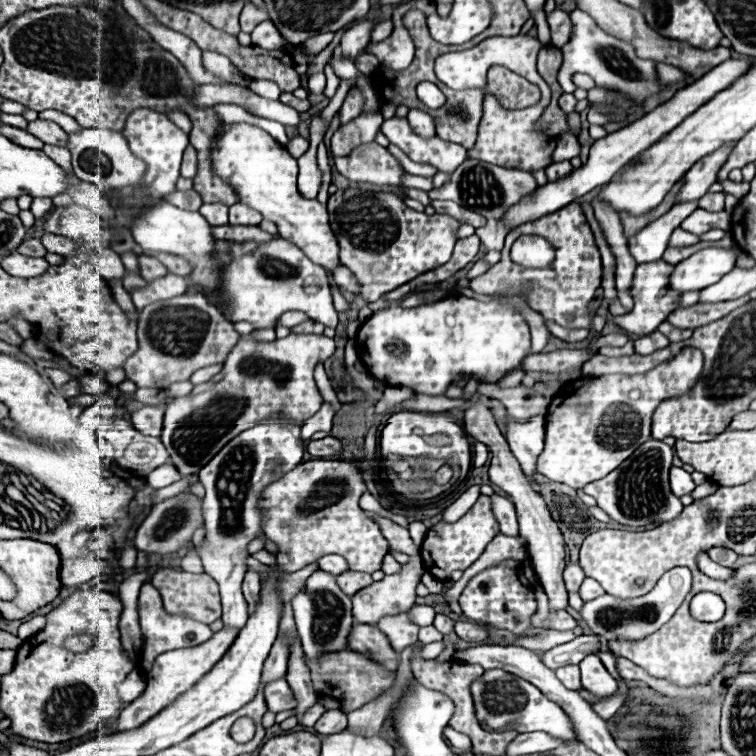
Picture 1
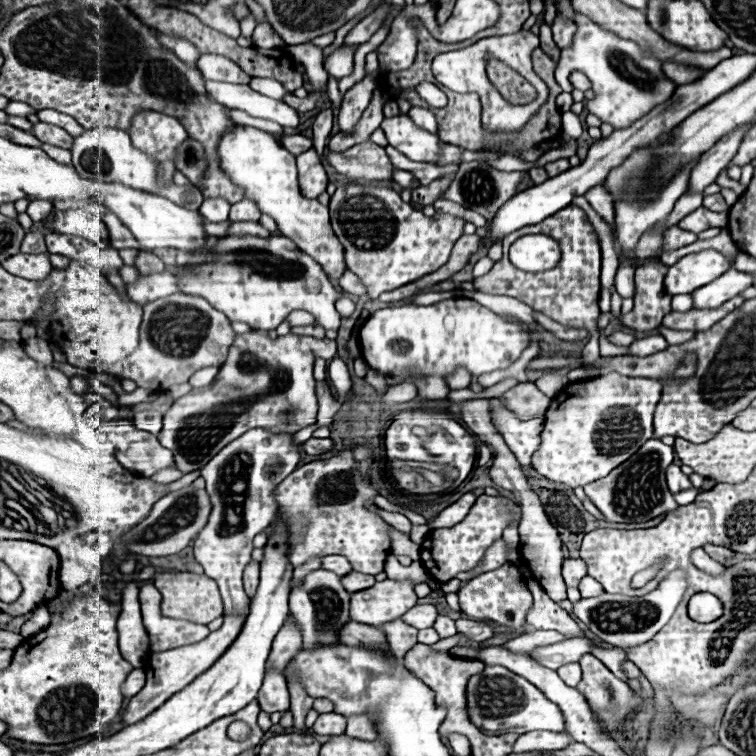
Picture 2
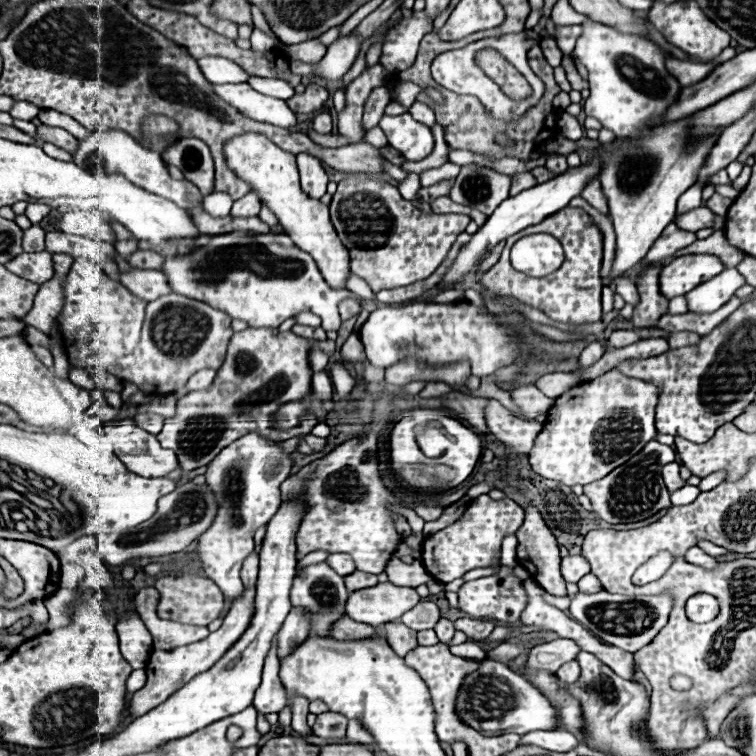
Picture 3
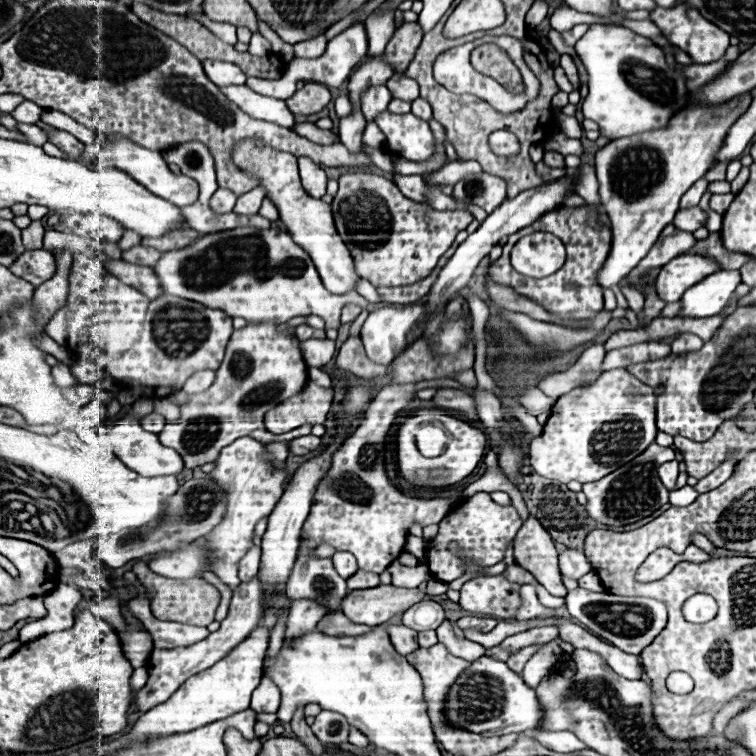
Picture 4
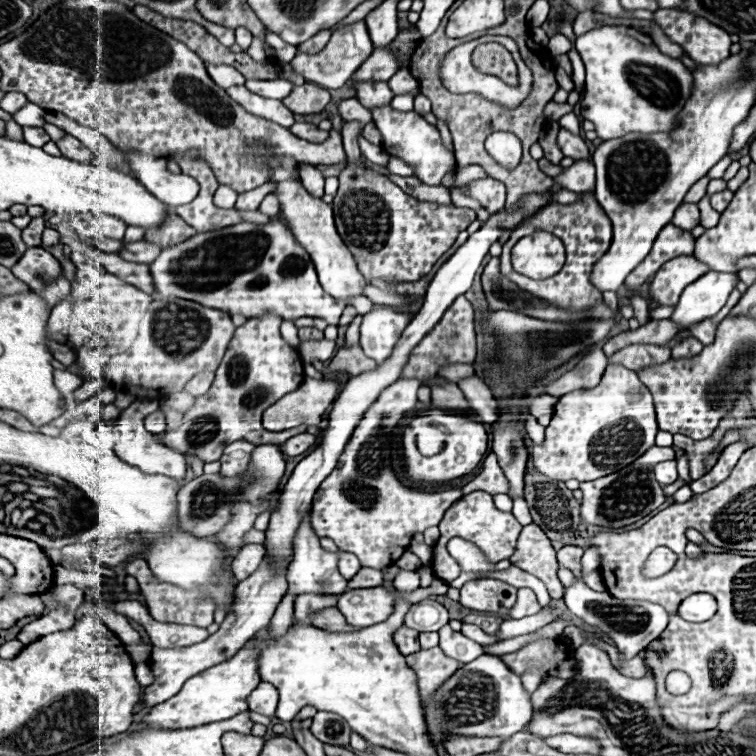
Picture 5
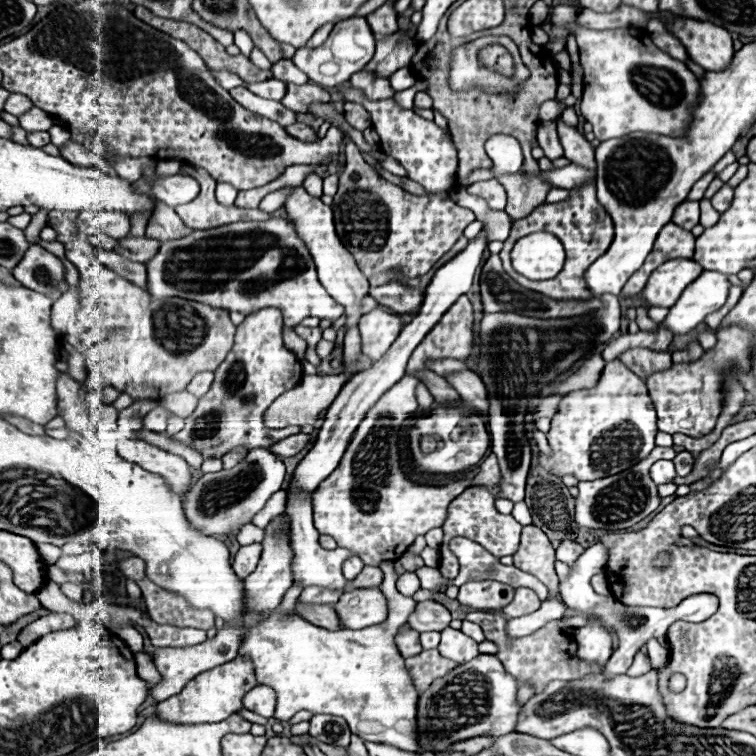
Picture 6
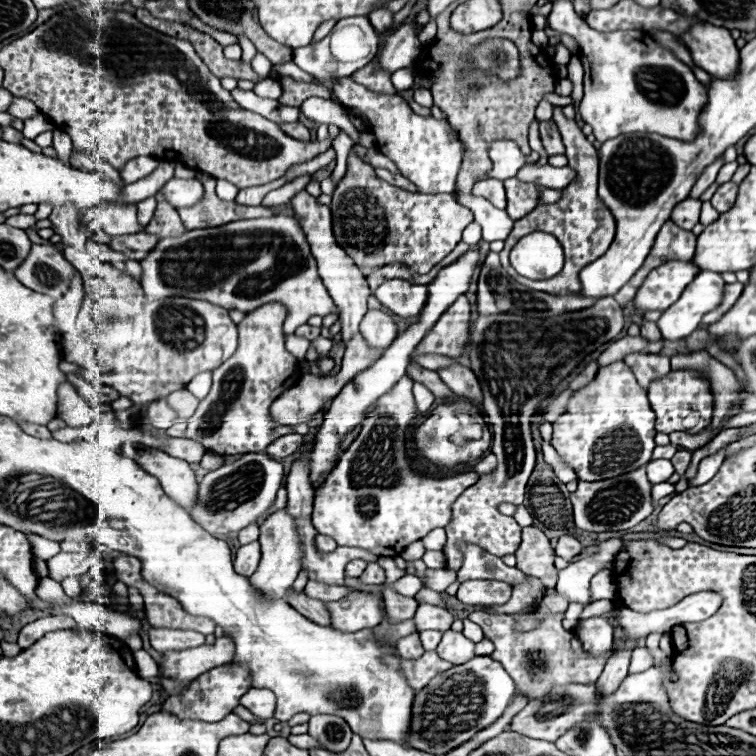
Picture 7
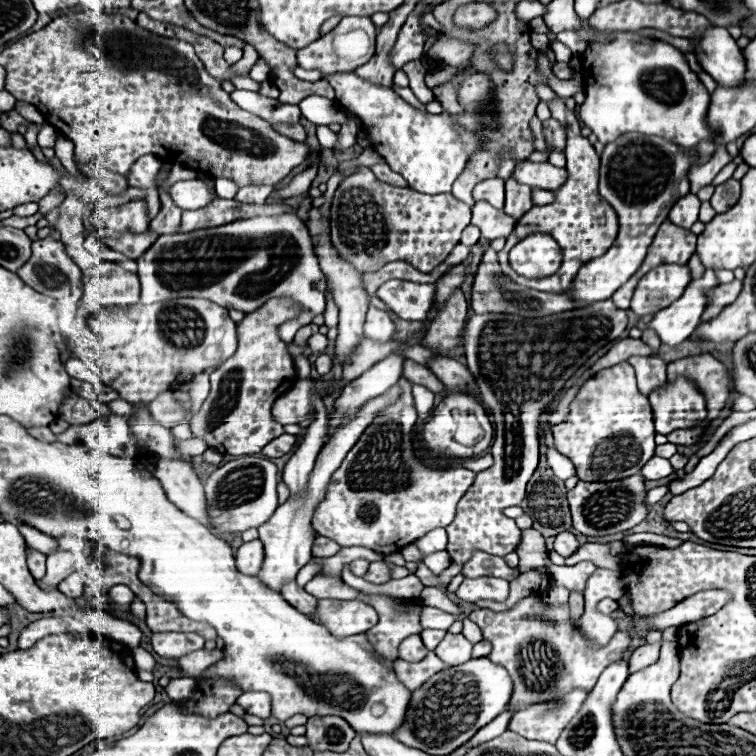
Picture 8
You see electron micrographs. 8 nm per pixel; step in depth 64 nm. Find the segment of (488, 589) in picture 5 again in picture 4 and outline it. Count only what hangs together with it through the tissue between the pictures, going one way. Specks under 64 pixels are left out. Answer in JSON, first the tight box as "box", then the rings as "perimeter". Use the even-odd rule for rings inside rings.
{"box":[460,574,520,620],"perimeter":[[[502,574],[498,576],[480,576],[468,580],[460,590],[460,606],[476,616],[490,616],[496,620],[512,620],[520,608],[520,584],[506,580]]]}

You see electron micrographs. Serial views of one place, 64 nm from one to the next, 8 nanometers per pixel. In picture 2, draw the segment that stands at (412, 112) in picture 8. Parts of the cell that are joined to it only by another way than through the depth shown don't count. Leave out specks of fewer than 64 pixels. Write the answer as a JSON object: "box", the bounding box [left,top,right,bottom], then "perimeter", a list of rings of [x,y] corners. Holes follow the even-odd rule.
{"box":[380,116,462,166],"perimeter":[[[394,116],[394,118],[384,118],[380,126],[396,150],[400,150],[404,156],[408,156],[414,162],[430,162],[438,166],[446,164],[456,164],[460,154],[448,152],[450,150],[462,150],[452,144],[442,144],[436,134],[430,134],[422,128],[418,128],[408,116]]]}

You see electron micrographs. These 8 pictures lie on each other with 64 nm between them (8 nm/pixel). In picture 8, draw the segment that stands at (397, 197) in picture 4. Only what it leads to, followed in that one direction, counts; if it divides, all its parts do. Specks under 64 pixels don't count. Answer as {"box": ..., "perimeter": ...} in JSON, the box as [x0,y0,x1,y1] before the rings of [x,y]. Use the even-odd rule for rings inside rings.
{"box":[330,166,470,274],"perimeter":[[[356,166],[356,172],[342,180],[330,208],[332,244],[362,274],[376,272],[396,260],[408,262],[420,272],[430,272],[460,242],[460,234],[468,224],[470,206],[452,194],[428,196],[412,188],[390,186],[376,180],[368,166]]]}

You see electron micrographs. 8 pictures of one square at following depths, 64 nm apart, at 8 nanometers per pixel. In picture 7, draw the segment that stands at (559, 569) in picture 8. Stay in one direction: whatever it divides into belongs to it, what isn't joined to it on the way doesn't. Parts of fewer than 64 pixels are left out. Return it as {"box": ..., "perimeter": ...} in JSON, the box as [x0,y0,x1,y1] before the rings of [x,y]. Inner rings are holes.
{"box":[556,538,620,606],"perimeter":[[[612,538],[596,544],[596,552],[572,562],[568,568],[558,572],[556,590],[568,598],[568,602],[578,602],[588,606],[592,602],[590,596],[590,580],[596,572],[600,572],[620,550],[620,540]]]}

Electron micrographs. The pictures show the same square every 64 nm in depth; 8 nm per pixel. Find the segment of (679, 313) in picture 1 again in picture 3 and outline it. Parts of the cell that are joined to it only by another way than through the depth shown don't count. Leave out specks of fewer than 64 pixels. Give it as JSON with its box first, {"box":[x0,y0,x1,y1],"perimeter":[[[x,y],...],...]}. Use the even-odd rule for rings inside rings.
{"box":[656,298,742,336],"perimeter":[[[732,298],[724,308],[712,312],[712,314],[698,314],[698,312],[686,312],[686,314],[664,314],[656,328],[664,332],[696,332],[700,336],[710,334],[714,326],[718,326],[724,318],[728,318],[738,306],[742,304],[740,298]]]}

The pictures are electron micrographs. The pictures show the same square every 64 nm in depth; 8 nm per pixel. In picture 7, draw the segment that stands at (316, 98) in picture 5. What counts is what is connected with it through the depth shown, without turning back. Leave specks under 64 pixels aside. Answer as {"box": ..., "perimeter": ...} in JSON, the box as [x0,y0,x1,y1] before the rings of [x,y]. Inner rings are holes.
{"box":[280,78,330,108],"perimeter":[[[280,78],[280,84],[282,84],[280,104],[284,104],[284,106],[300,108],[302,102],[304,102],[306,98],[310,98],[310,96],[330,98],[330,90],[319,83],[294,82],[292,78]]]}

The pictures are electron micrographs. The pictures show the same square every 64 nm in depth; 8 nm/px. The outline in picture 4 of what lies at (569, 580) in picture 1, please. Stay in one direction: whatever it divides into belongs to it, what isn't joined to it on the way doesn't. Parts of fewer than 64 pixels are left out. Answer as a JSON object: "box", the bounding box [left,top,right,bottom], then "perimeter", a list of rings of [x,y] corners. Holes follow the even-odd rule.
{"box":[560,550,592,580],"perimeter":[[[564,550],[560,554],[560,570],[562,570],[564,576],[578,580],[580,576],[588,574],[592,570],[592,566],[586,560],[584,552],[580,552],[580,550]]]}

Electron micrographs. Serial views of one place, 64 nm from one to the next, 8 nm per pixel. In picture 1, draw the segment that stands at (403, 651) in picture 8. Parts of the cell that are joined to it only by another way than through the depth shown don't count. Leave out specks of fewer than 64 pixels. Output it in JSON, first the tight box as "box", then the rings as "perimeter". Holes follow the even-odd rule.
{"box":[380,612,418,652],"perimeter":[[[400,612],[400,616],[386,616],[380,620],[380,630],[390,638],[396,652],[402,652],[406,646],[418,642],[418,626],[408,620],[408,612]]]}

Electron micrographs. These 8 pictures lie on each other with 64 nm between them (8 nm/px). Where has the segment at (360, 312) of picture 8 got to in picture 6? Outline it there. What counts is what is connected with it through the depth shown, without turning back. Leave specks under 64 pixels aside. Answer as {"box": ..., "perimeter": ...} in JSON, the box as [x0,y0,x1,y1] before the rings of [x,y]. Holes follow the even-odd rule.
{"box":[284,186,368,328],"perimeter":[[[296,186],[290,194],[288,200],[284,202],[284,208],[288,212],[288,220],[294,224],[298,236],[304,240],[304,244],[308,246],[316,270],[318,270],[318,278],[322,282],[322,286],[326,288],[326,292],[346,308],[346,328],[352,328],[358,324],[360,314],[360,300],[364,296],[368,296],[368,278],[358,270],[356,262],[352,260],[352,254],[340,244],[336,232],[334,232],[334,218],[332,218],[332,208],[328,204],[324,204],[320,198],[310,196],[302,186]]]}

